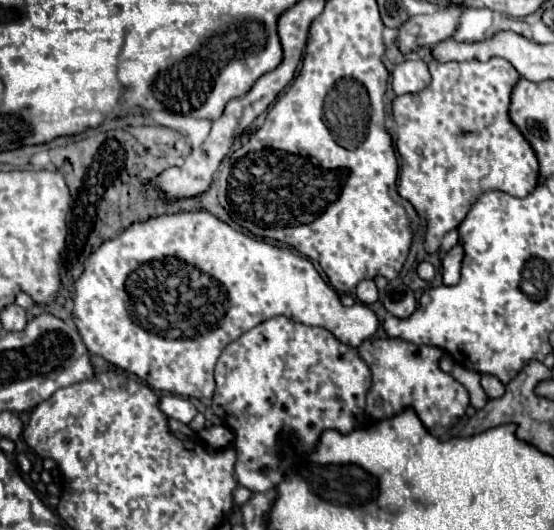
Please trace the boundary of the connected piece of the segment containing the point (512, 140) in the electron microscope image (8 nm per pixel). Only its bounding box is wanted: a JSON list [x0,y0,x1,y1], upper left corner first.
[392,58,538,252]

